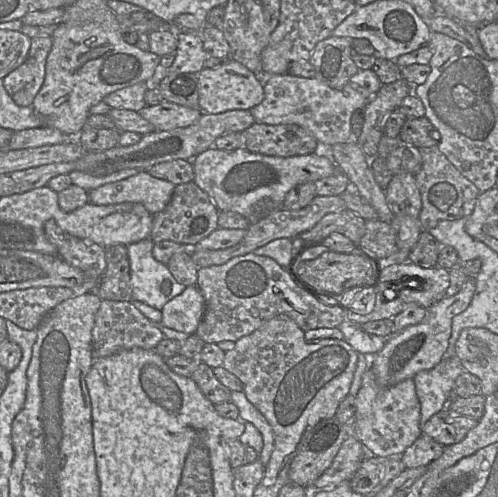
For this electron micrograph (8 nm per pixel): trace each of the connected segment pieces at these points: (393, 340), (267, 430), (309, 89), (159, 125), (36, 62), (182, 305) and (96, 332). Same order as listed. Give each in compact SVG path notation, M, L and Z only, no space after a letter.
M468 277L462 289L453 296L444 296L427 309L426 318L415 325L394 332L387 338L384 347L375 355L372 372L382 387L391 387L403 380L414 378L422 370L430 370L439 364L449 346L452 334L452 319L471 303L475 292L475 278Z
M231 391L230 401L239 410L239 417L252 423L261 433L263 449L258 459L266 467L274 449L274 432L263 414L246 398L244 391Z
M289 73L266 75L263 79L263 89L264 99L259 105L249 110L256 123L268 125L297 124L310 131L320 144L330 146L354 141L350 124L351 116L355 110L365 107L371 99L359 93L349 84L341 89L333 89L316 77L304 78Z
M162 101L155 106L145 106L139 115L150 122L155 131L169 131L186 128L199 120L200 109L192 109L172 102Z
M52 36L31 38L26 60L3 78L6 90L18 105L32 105L44 82L46 60L52 44Z
M197 285L187 286L184 291L168 301L161 309L161 324L172 330L195 334L204 313L204 297Z
M102 300L92 329L93 359L97 360L134 348L153 350L165 338L154 324L131 302Z

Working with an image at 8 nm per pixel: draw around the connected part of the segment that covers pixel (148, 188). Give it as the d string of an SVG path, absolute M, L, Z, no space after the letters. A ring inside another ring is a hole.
M140 171L124 180L107 183L89 191L88 199L94 205L139 203L154 216L166 207L174 188L173 183L154 178L147 171Z

